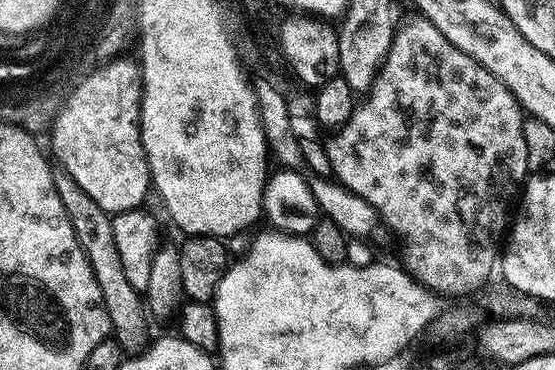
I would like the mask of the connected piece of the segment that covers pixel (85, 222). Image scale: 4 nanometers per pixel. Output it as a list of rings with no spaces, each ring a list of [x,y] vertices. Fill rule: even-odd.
[[[62,169],[55,171],[57,193],[65,205],[65,213],[69,213],[69,221],[73,221],[73,233],[77,233],[77,241],[86,253],[89,265],[93,269],[93,277],[97,277],[97,285],[103,294],[103,303],[111,317],[113,337],[123,346],[124,352],[139,353],[148,346],[147,319],[149,312],[145,306],[144,296],[125,277],[125,269],[121,266],[121,253],[117,253],[117,241],[113,237],[111,216],[81,185]]]

